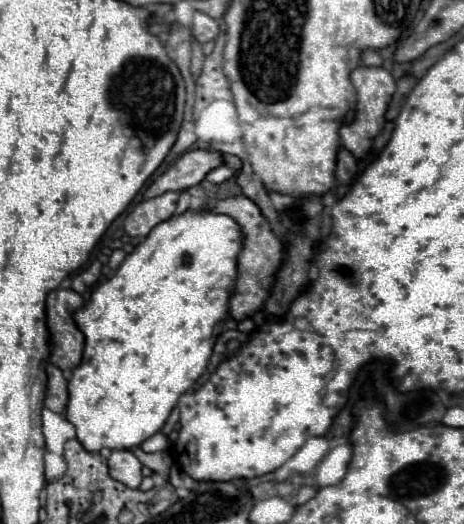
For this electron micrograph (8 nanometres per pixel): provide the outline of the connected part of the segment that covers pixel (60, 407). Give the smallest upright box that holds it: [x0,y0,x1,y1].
[45,363,67,413]

